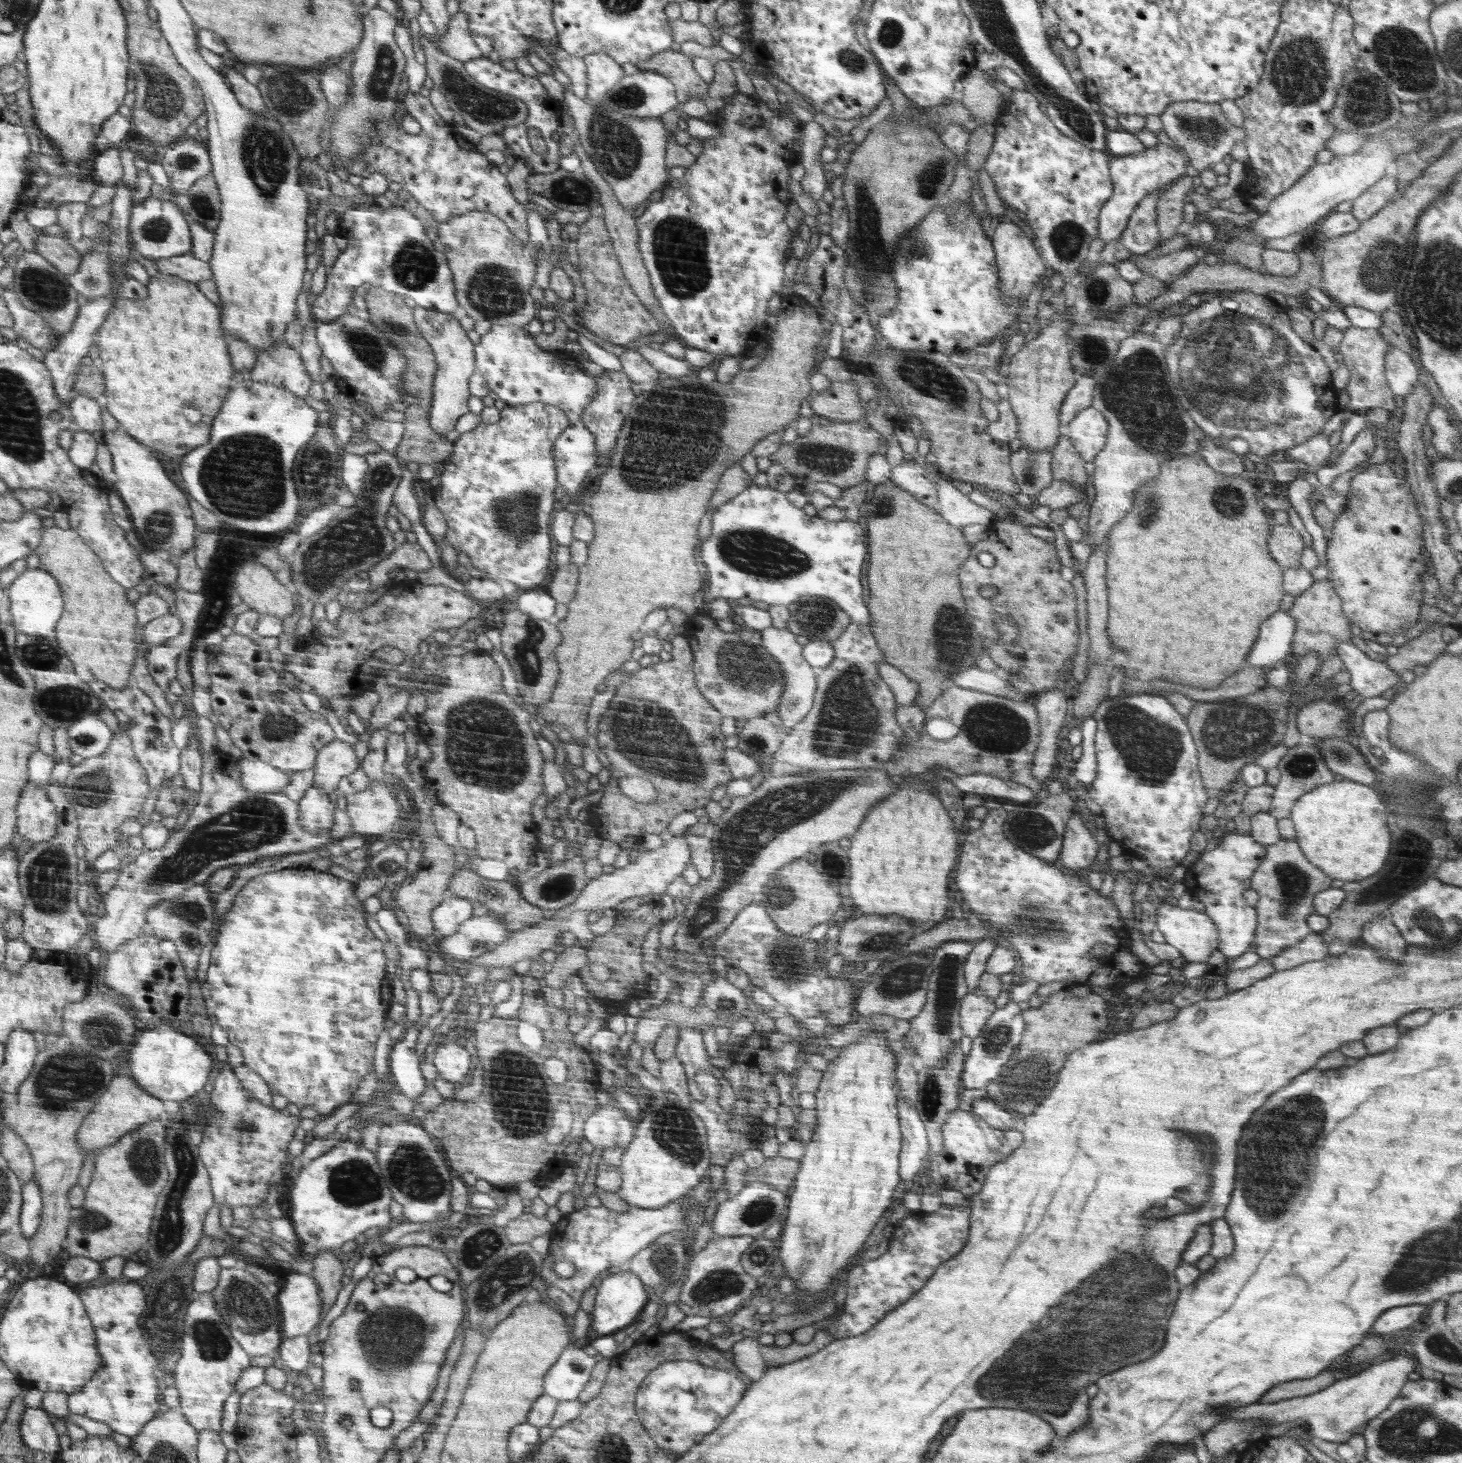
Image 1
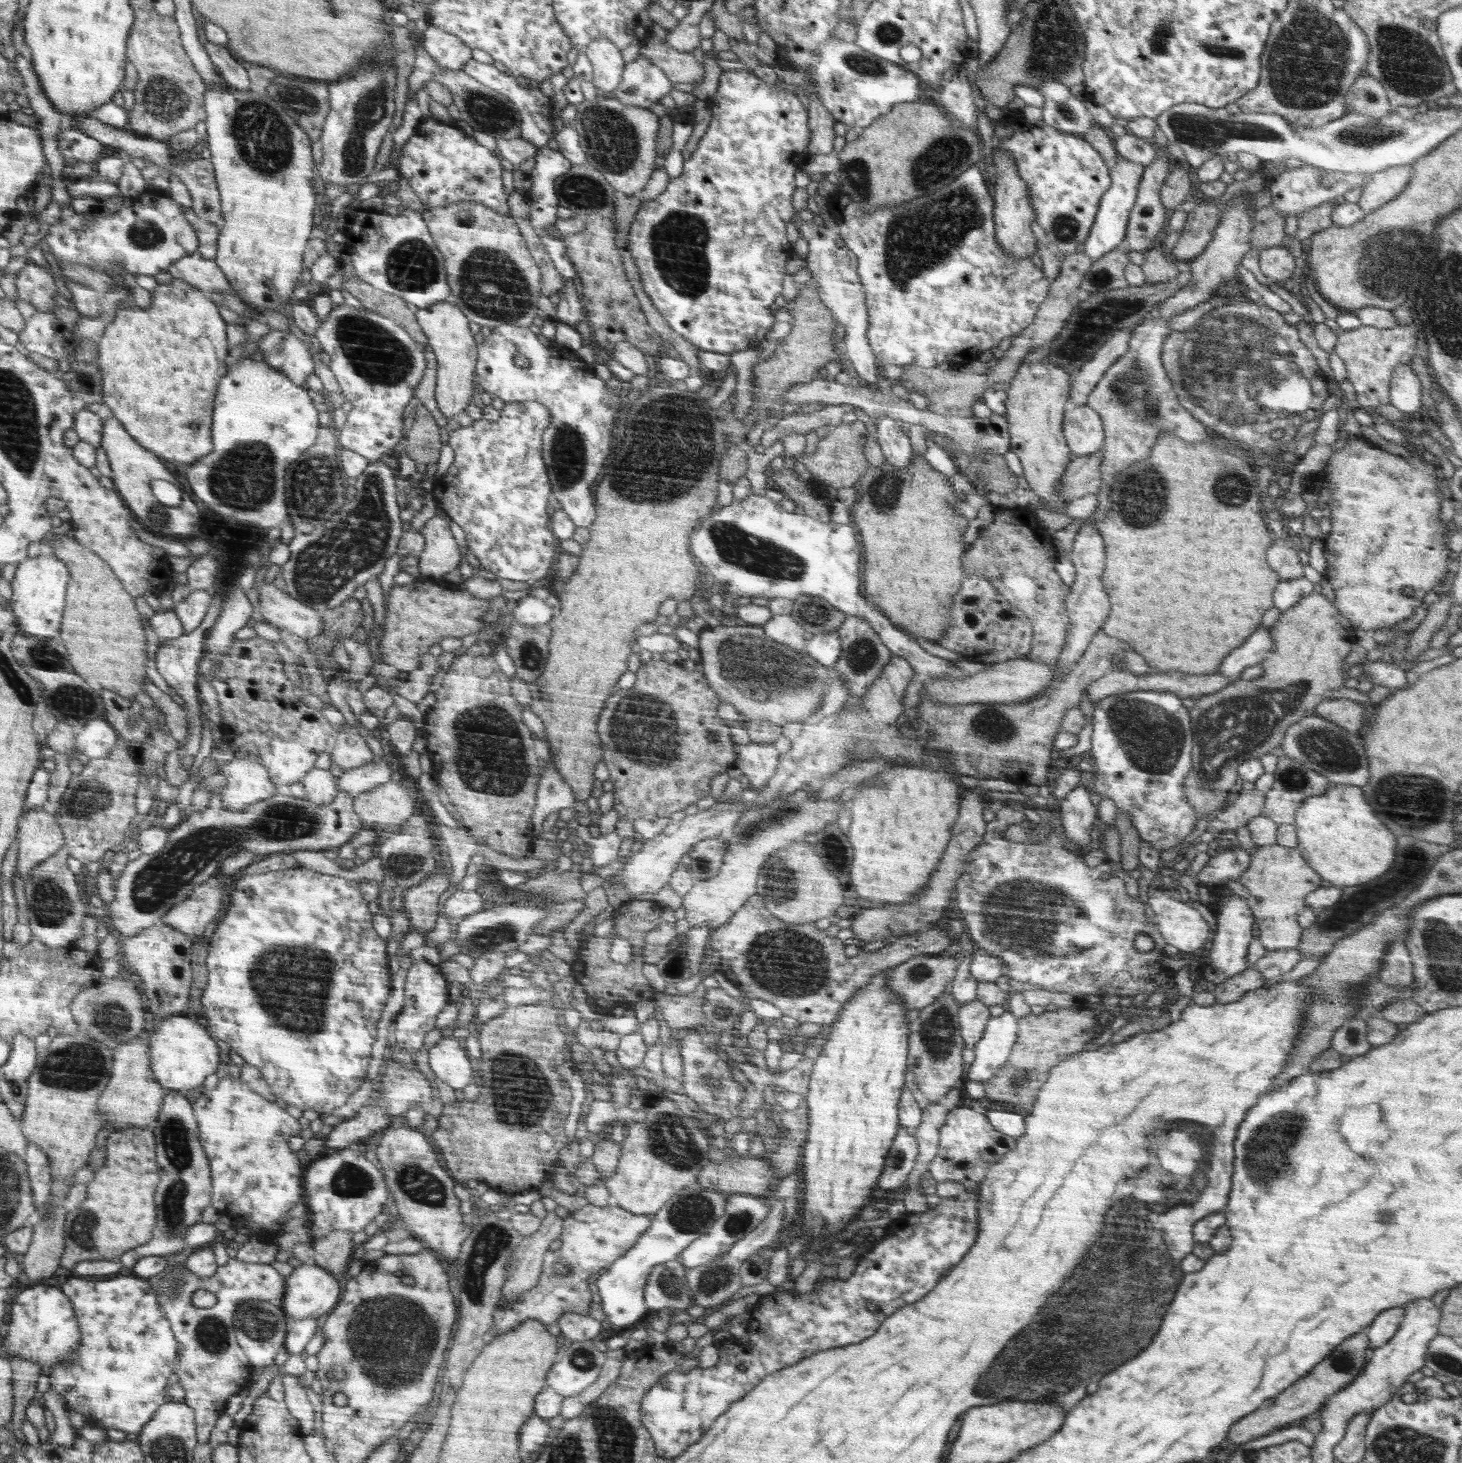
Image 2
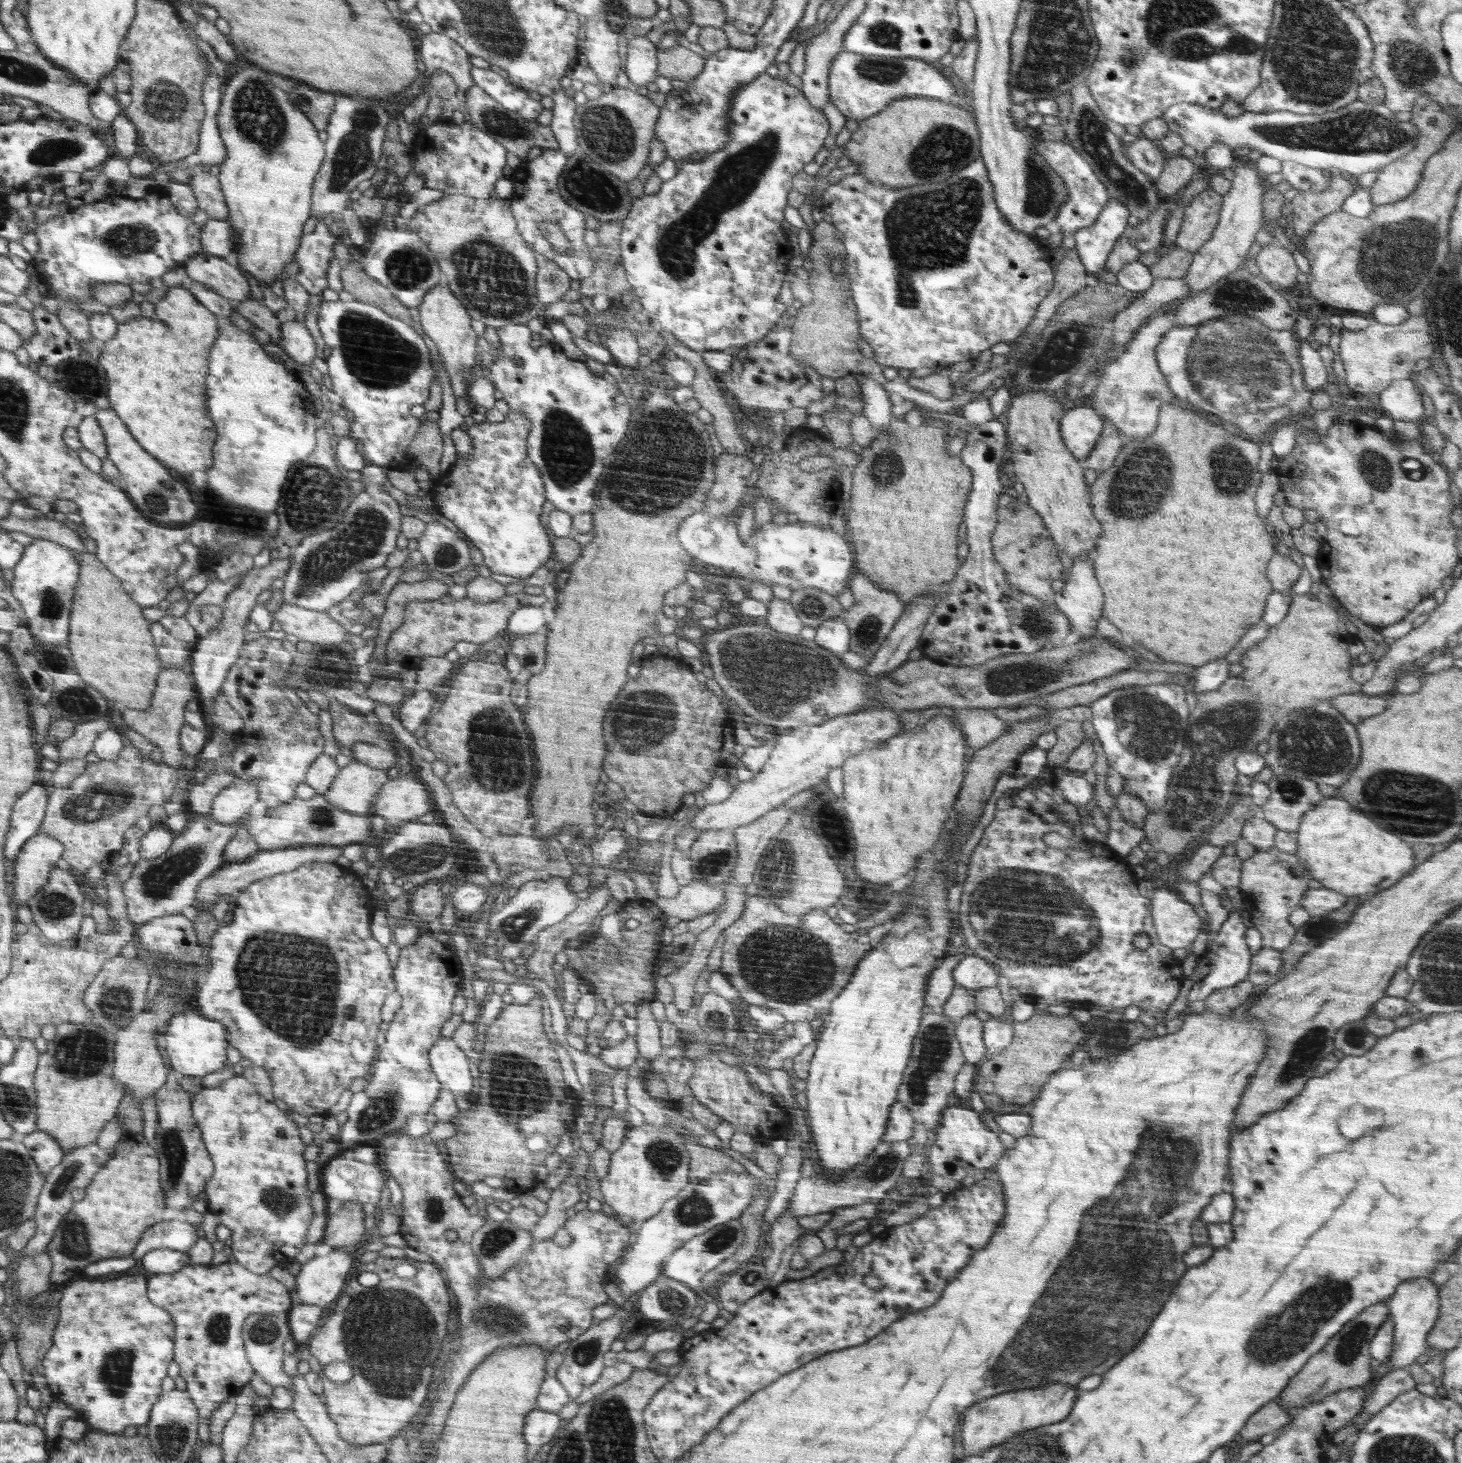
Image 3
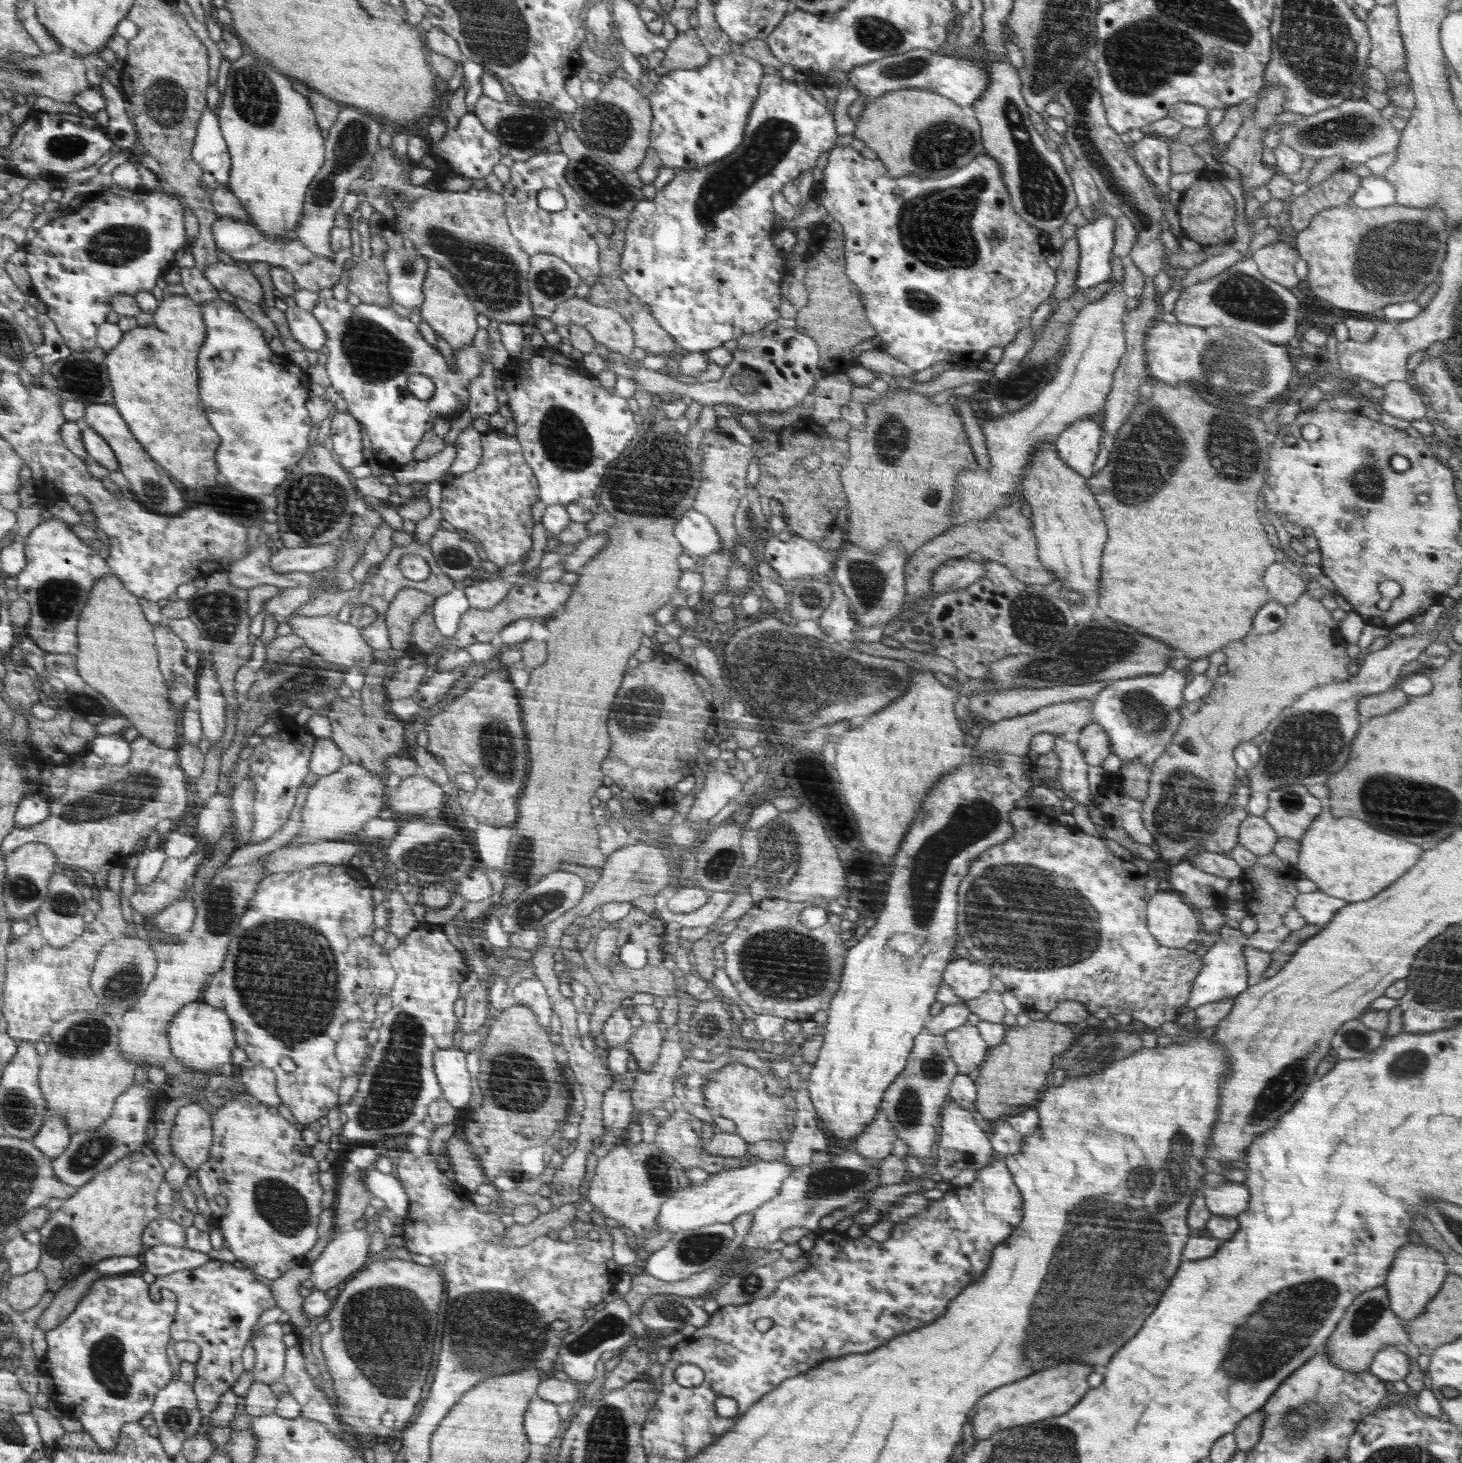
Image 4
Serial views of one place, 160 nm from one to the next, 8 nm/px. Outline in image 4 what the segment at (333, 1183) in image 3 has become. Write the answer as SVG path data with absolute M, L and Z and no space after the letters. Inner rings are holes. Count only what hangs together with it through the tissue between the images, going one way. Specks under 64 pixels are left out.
M372 1167L372 1169L365 1172L363 1185L374 1197L381 1198L388 1209L392 1210L397 1217L404 1218L406 1216L410 1201L396 1174L382 1174L382 1172Z

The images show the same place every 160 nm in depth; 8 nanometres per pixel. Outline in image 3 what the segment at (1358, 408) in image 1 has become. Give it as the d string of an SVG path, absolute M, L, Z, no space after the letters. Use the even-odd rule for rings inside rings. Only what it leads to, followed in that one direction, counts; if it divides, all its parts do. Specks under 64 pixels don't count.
M1412 316L1405 322L1397 326L1380 324L1373 319L1370 319L1370 324L1367 328L1360 331L1342 331L1339 345L1339 354L1342 359L1342 364L1346 372L1346 382L1354 395L1363 399L1368 394L1380 394L1390 386L1392 381L1400 379L1408 379L1413 377L1413 367L1418 360L1428 359L1430 354L1434 352L1434 343L1430 336L1430 324L1426 324L1424 316Z

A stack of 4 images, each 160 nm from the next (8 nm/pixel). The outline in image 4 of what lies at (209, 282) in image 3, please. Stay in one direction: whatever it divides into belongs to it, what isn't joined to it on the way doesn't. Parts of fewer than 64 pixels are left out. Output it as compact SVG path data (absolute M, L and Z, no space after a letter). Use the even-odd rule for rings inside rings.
M218 261L200 271L218 290L259 305L264 303L262 287L250 270Z

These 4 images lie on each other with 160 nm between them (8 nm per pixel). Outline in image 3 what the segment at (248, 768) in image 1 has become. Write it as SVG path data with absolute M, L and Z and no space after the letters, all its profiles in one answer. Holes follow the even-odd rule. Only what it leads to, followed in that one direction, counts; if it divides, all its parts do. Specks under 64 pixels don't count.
M236 778L214 797L209 814L222 824L236 823L249 814L252 806L259 802L258 797L259 790L254 781Z

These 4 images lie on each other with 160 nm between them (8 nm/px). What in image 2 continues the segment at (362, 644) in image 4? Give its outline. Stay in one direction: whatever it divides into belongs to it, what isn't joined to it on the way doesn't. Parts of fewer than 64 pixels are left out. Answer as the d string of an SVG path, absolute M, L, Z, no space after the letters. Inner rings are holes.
M273 583L262 586L256 584L256 590L261 614L266 621L303 639L310 639L320 633L324 625L324 613L294 600L285 591L278 590Z

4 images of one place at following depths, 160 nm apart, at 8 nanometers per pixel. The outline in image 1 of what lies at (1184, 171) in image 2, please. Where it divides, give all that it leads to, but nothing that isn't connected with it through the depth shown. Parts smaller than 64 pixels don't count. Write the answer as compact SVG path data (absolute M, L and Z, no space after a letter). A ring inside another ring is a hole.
M1185 175L1161 191L1156 209L1157 227L1160 232L1159 244L1156 248L1159 247L1160 243L1178 235L1176 228L1184 221L1182 218L1184 204L1186 204L1186 197L1193 188L1192 186L1193 178Z

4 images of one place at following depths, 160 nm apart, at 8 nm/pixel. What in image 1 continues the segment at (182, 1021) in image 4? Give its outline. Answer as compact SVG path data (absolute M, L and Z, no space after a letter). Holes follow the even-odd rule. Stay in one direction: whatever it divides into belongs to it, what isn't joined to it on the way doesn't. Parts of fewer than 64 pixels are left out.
M162 1026L140 1036L136 1048L125 1056L126 1064L130 1065L134 1080L150 1094L165 1101L184 1102L188 1096L204 1088L212 1070L212 1058L202 1050L200 1043L196 1038L186 1036L185 1028Z

